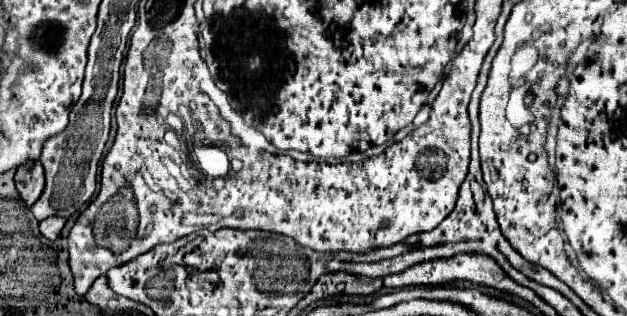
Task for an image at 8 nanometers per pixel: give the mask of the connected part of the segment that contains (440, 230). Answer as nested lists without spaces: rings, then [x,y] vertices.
[[[479,157],[473,159],[471,163],[471,171],[469,177],[463,181],[461,191],[459,191],[459,199],[455,209],[433,229],[433,231],[425,231],[421,233],[421,239],[413,239],[413,245],[405,245],[405,241],[401,243],[403,249],[411,249],[417,245],[433,245],[433,243],[455,243],[461,239],[481,239],[489,233],[487,229],[487,215],[485,209],[477,211],[473,193],[471,193],[471,179],[477,179],[479,175],[479,183],[483,185],[483,177],[481,177],[481,167],[479,167]]]

